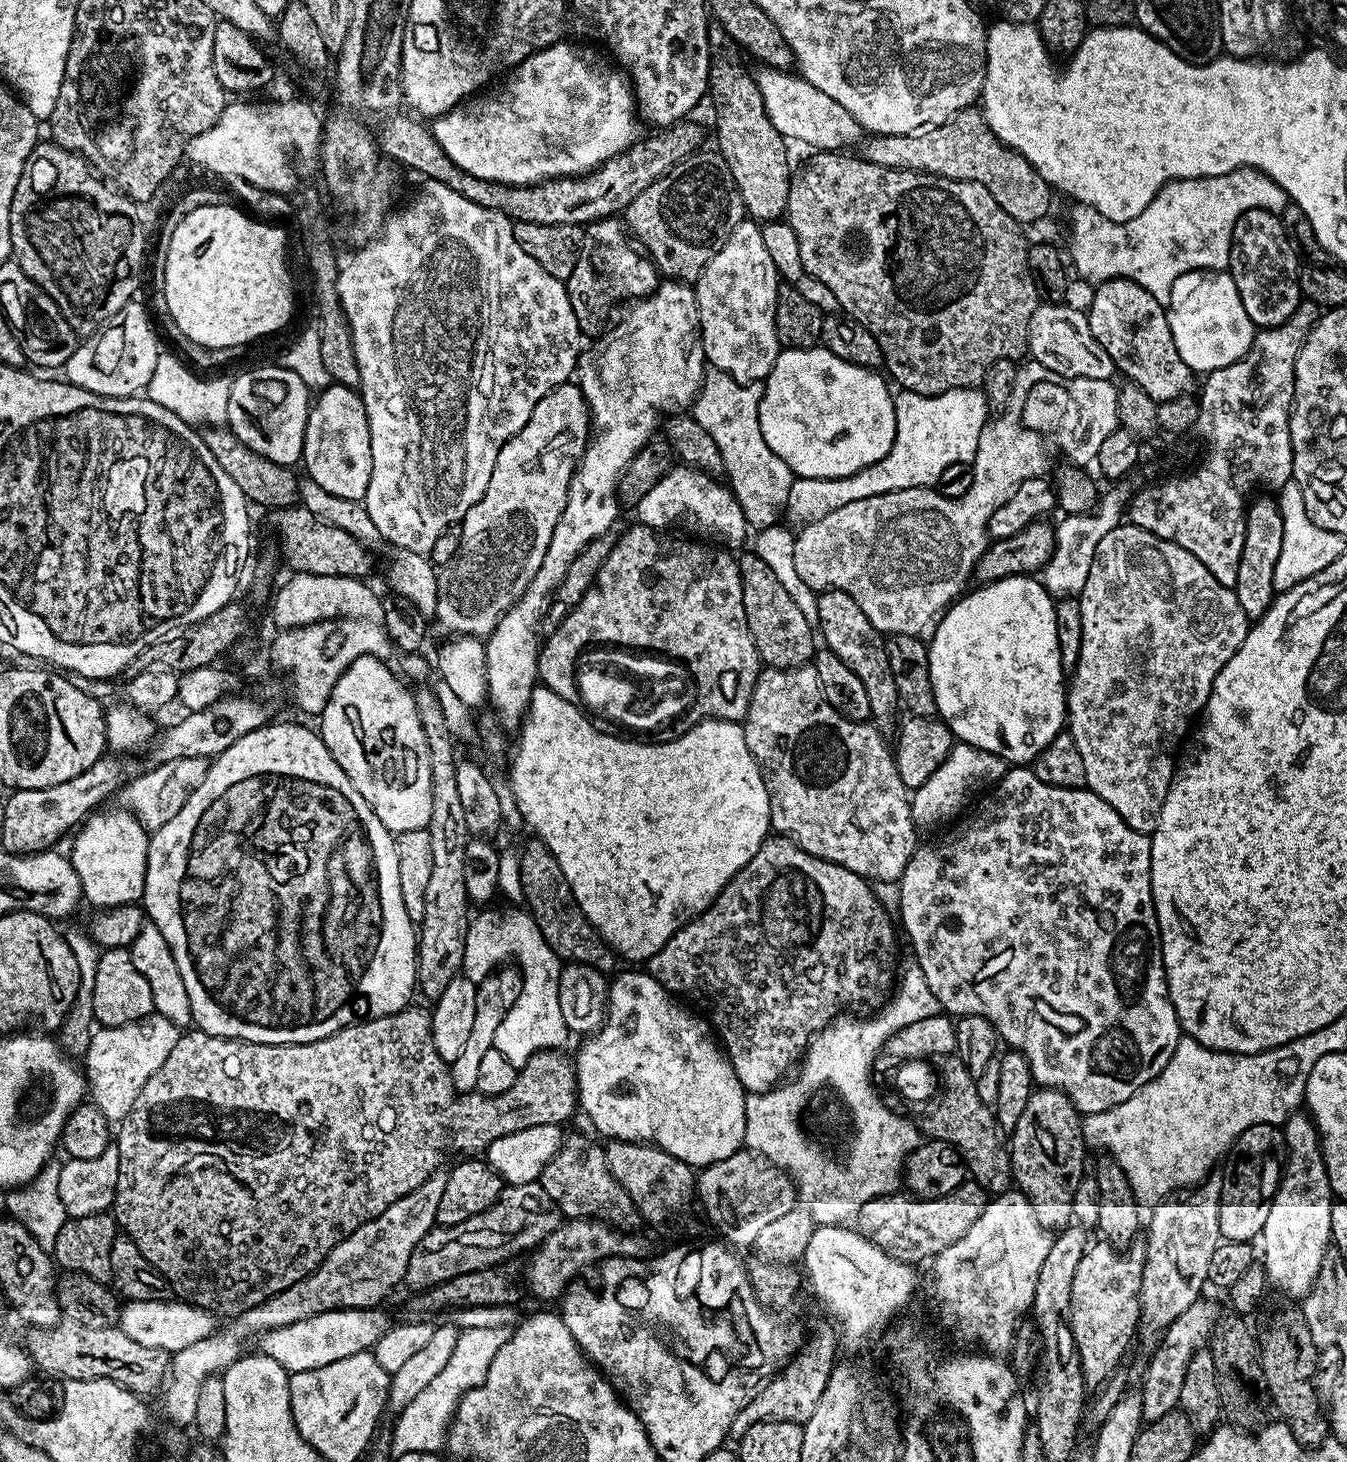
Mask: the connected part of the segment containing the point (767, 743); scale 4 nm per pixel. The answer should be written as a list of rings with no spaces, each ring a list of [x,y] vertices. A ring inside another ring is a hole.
[[[811,663],[801,664],[799,668],[770,668],[761,667],[758,678],[754,682],[754,690],[750,698],[748,715],[742,721],[746,746],[752,752],[752,757],[756,760],[756,765],[760,767],[760,773],[766,786],[766,794],[770,798],[770,818],[772,819],[771,827],[776,828],[781,837],[796,841],[796,845],[809,852],[811,856],[817,856],[823,860],[829,860],[832,864],[840,864],[846,870],[854,874],[867,878],[869,881],[892,880],[899,881],[900,875],[906,870],[912,856],[917,855],[916,849],[916,832],[918,825],[916,819],[912,817],[912,801],[910,799],[910,790],[902,782],[902,778],[896,769],[893,749],[889,741],[880,735],[875,723],[865,722],[862,720],[848,720],[838,710],[834,710],[826,702],[822,694],[822,686],[818,682],[818,670]],[[760,712],[768,712],[764,720],[768,724],[756,724],[760,720]],[[772,712],[792,712],[789,716],[776,717]]]

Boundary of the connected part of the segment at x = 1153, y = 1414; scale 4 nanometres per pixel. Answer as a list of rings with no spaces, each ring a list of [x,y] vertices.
[[[1201,1298],[1163,1330],[1159,1337],[1160,1345],[1153,1350],[1152,1357],[1144,1368],[1144,1381],[1138,1385],[1145,1421],[1151,1422],[1162,1418],[1162,1414],[1177,1411],[1182,1394],[1182,1382],[1186,1378],[1186,1366],[1190,1366],[1192,1355],[1209,1343],[1212,1330],[1221,1315],[1222,1309],[1214,1301]]]

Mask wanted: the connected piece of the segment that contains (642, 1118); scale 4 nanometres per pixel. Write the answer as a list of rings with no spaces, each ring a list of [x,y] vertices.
[[[647,971],[624,972],[621,976],[615,976],[611,977],[608,986],[608,1006],[604,1014],[603,1024],[585,1039],[588,1041],[581,1046],[580,1053],[574,1056],[578,1104],[582,1112],[584,1108],[589,1122],[602,1135],[608,1136],[607,1138],[612,1140],[639,1140],[655,1144],[657,1148],[666,1150],[674,1158],[678,1158],[700,1170],[741,1151],[744,1144],[744,1131],[746,1130],[746,1102],[744,1101],[746,1093],[738,1074],[734,1074],[734,1066],[729,1062],[723,1047],[718,1043],[707,1019],[701,1018],[691,1007],[688,1007],[689,1009],[683,1008],[680,1005],[683,1003],[673,993],[666,991],[654,977],[648,975]]]

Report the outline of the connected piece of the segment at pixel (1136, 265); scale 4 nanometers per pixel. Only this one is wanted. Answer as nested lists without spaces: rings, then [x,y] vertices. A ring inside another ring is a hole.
[[[1235,168],[1221,176],[1202,176],[1199,180],[1171,180],[1157,194],[1154,202],[1138,214],[1138,218],[1119,224],[1116,232],[1116,244],[1112,244],[1112,236],[1108,232],[1096,232],[1096,236],[1070,236],[1067,241],[1072,251],[1070,264],[1084,280],[1089,280],[1092,286],[1103,284],[1105,280],[1123,278],[1132,280],[1138,286],[1147,290],[1155,300],[1164,302],[1168,298],[1168,290],[1182,274],[1199,272],[1201,270],[1227,269],[1232,245],[1232,231],[1238,218],[1251,208],[1265,208],[1268,212],[1283,213],[1284,207],[1289,207],[1288,196],[1264,172],[1257,168]]]

